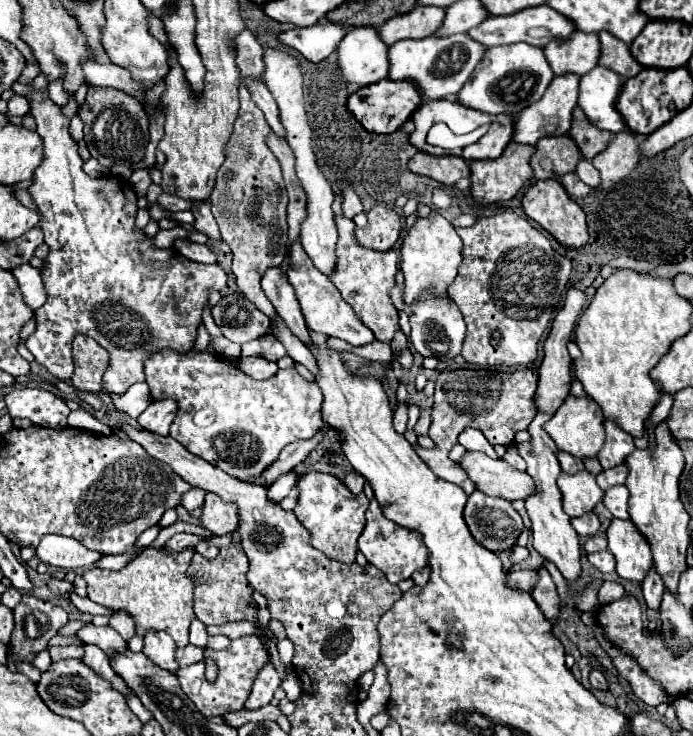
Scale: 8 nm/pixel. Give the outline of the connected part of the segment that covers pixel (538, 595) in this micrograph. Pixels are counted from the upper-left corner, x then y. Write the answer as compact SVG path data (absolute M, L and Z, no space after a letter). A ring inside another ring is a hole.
M540 566L536 572L538 572L538 582L530 594L534 596L534 602L542 610L544 618L554 626L556 618L558 618L558 606L560 606L560 598L556 594L556 584L552 582L552 578L544 566Z

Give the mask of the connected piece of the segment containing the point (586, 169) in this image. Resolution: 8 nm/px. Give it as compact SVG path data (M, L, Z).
M580 160L574 172L576 172L576 176L578 176L584 184L588 184L590 188L596 188L596 186L598 186L600 176L598 176L598 172L596 172L596 168L592 166L590 160Z

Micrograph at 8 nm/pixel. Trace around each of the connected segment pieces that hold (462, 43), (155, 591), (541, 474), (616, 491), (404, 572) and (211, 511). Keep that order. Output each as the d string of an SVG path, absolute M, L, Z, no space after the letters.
M454 34L448 38L422 38L400 40L388 48L388 80L410 80L416 84L424 100L454 100L458 88L470 78L470 72L482 58L482 44L468 40L466 34Z
M144 548L126 568L112 572L102 568L90 568L84 572L88 582L88 598L108 606L112 610L128 612L136 622L136 634L144 638L148 630L168 632L178 648L188 644L188 628L194 620L194 584L186 576L190 552L182 550L178 556L170 556L156 548Z
M538 412L536 418L532 420L530 428L528 428L532 440L526 442L526 444L516 444L518 454L528 464L528 470L526 472L534 478L534 484L536 484L534 496L530 496L530 500L526 500L526 512L528 512L530 522L532 522L530 530L532 530L532 546L534 546L534 550L546 562L556 564L556 568L562 572L562 576L566 580L576 582L582 576L582 566L580 566L580 540L578 540L578 534L570 526L570 516L562 510L562 504L560 504L560 488L556 484L556 478L558 478L558 474L562 470L560 470L560 464L558 464L558 458L556 458L556 444L550 440L550 436L544 430L544 422L548 418L550 416Z
M614 486L604 492L602 498L606 510L612 514L612 518L628 520L628 492L624 486Z
M372 500L366 510L366 528L358 540L358 548L366 556L366 560L372 566L380 568L392 584L398 584L398 582L410 578L416 570L424 568L426 560L428 560L428 552L426 552L426 546L422 544L420 536L414 536L414 532L406 532L402 526L386 520L380 510L380 504L376 500Z
M206 492L206 502L202 506L202 524L216 536L232 534L238 528L238 508L236 504L224 502L220 496Z

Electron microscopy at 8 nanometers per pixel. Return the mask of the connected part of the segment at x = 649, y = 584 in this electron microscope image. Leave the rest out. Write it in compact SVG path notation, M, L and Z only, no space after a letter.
M654 568L648 572L648 576L646 576L644 584L642 584L642 594L644 594L644 604L650 610L658 610L660 608L664 588L662 588L662 578L658 576L658 572L654 572Z

